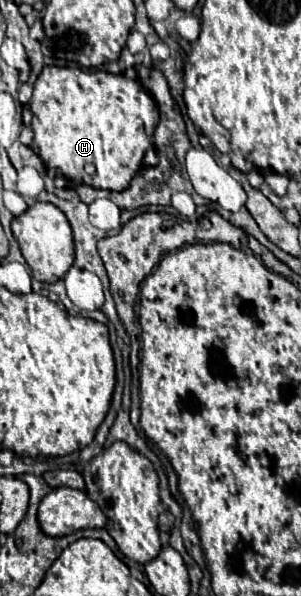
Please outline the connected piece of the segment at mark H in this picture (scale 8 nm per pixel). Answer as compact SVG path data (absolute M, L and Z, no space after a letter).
M44 67L40 77L34 83L34 93L30 99L32 109L32 131L34 153L56 173L86 183L100 189L122 191L130 183L132 175L140 169L144 153L150 147L150 137L158 123L158 107L148 91L138 81L126 79L124 75L112 75L106 71L86 73L78 67Z

